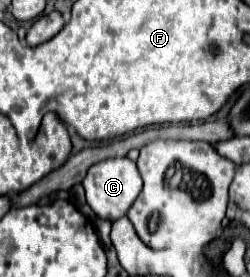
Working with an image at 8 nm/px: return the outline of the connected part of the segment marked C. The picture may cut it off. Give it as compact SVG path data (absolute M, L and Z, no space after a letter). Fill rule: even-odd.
M128 157L122 159L106 159L104 163L96 163L90 167L88 175L82 181L86 189L86 201L92 207L92 211L106 221L116 221L128 213L128 209L134 205L142 191L142 177L136 169L136 163Z

